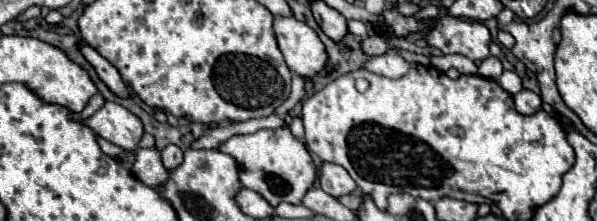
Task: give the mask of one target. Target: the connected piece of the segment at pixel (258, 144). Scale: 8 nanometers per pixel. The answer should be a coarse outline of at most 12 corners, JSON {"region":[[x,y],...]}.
{"region":[[288,127],[218,147],[270,205],[298,205],[316,167]]}

